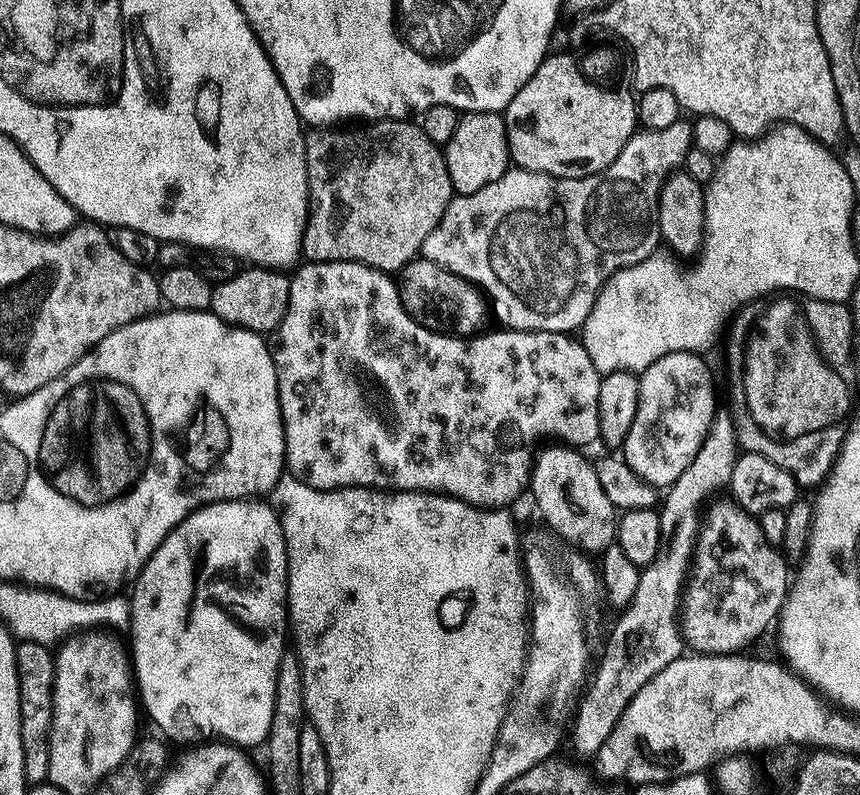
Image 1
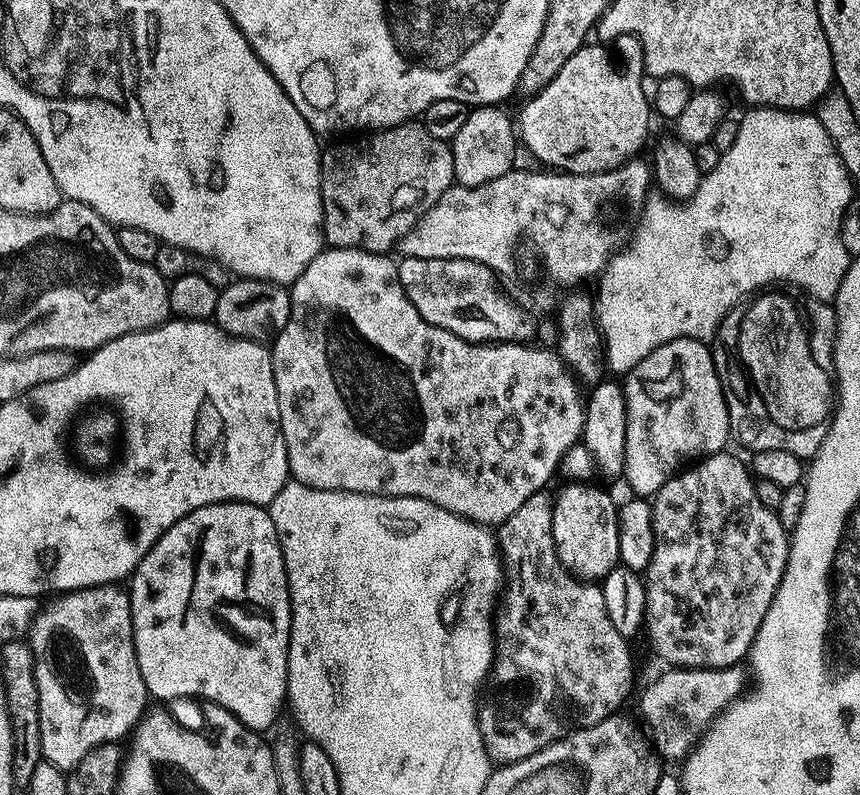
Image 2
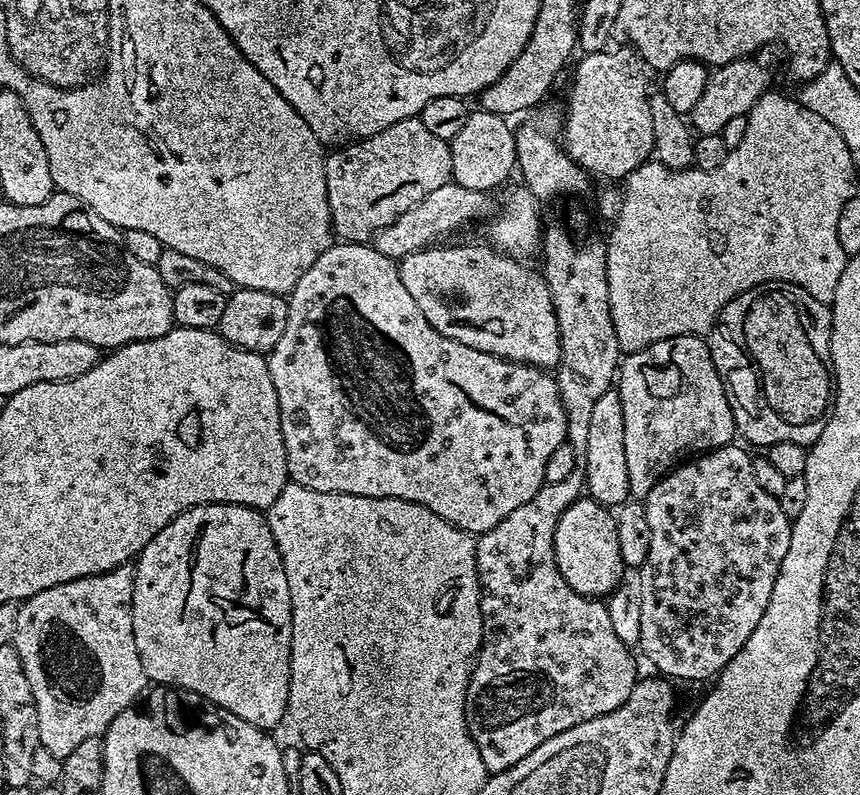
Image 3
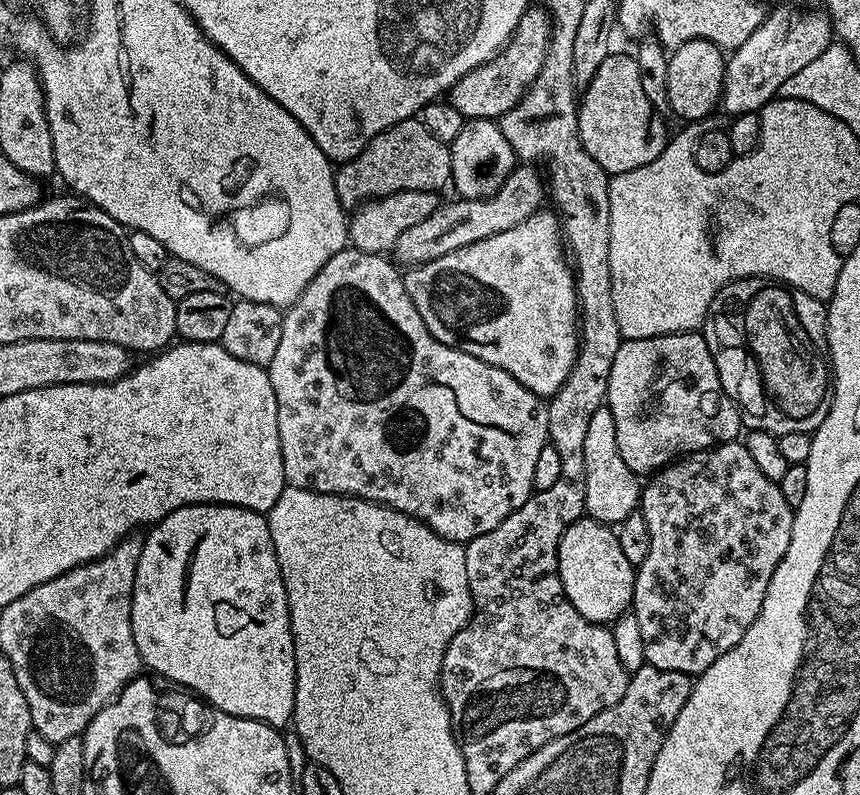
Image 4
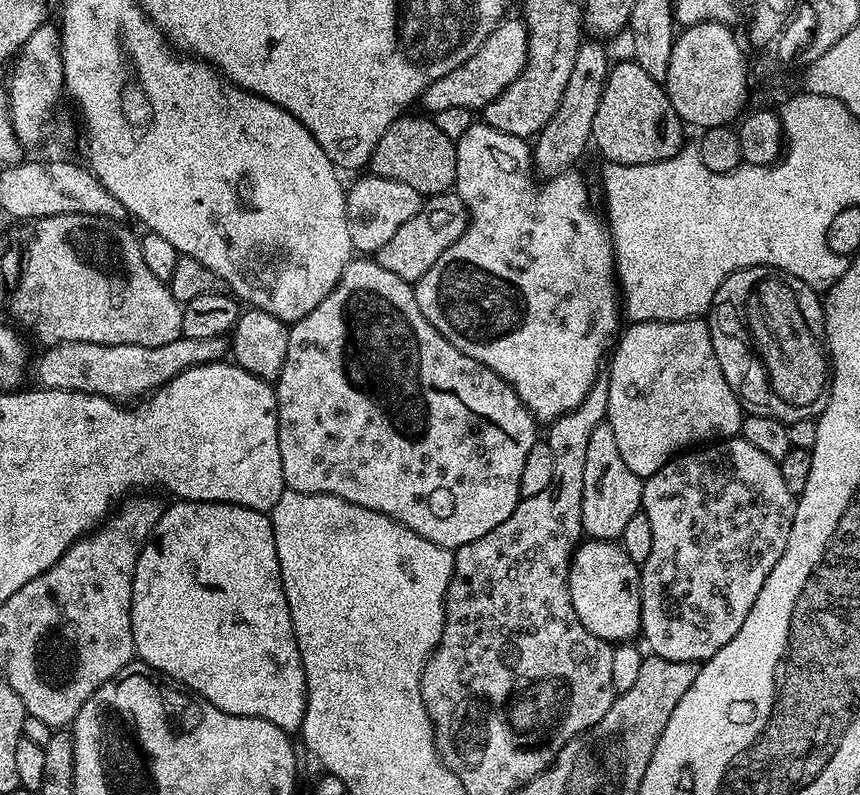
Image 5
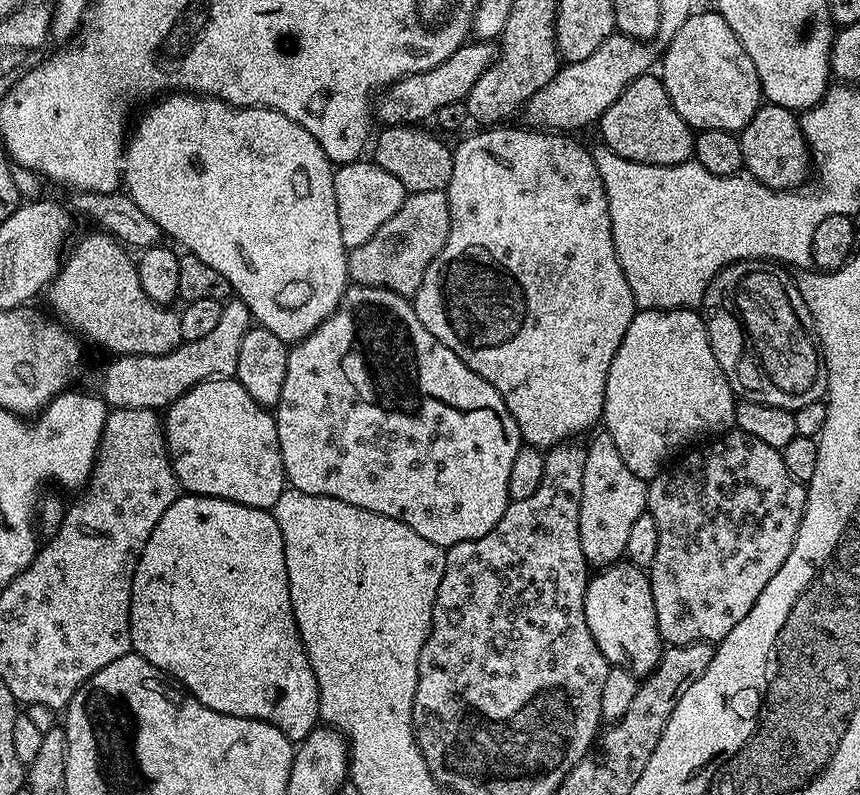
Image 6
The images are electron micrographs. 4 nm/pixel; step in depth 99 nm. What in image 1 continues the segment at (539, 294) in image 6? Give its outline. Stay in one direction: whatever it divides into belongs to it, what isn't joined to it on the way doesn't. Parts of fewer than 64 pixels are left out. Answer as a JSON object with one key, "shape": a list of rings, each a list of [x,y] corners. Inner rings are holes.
{"shape":[[[470,112],[461,115],[454,138],[443,145],[446,170],[450,170],[453,193],[473,192],[498,178],[502,178],[510,167],[508,135],[504,117],[499,112]],[[423,258],[412,260],[400,269],[398,291],[400,305],[427,328],[447,330],[467,338],[479,333],[485,327],[484,319],[490,316],[490,308],[481,289],[458,274]]]}

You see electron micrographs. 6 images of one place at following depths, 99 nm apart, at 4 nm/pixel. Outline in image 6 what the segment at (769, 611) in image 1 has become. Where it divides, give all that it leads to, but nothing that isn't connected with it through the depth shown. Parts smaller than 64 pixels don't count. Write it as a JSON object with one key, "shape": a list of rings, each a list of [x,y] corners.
{"shape":[[[733,430],[703,446],[696,446],[685,451],[676,462],[677,464],[673,468],[665,467],[654,479],[647,481],[648,507],[646,510],[658,526],[658,554],[654,554],[654,562],[648,572],[648,581],[652,587],[652,597],[654,598],[654,614],[658,614],[658,630],[661,641],[665,645],[719,642],[726,638],[726,634],[730,634],[730,630],[734,630],[734,626],[738,626],[738,622],[742,622],[742,618],[746,618],[746,614],[750,614],[758,594],[762,594],[762,590],[766,590],[766,582],[770,582],[770,578],[774,578],[774,574],[778,574],[782,562],[786,562],[786,558],[790,558],[790,550],[794,546],[800,523],[804,517],[808,489],[801,481],[792,477],[790,470],[786,470],[786,462],[781,449],[766,446],[766,442],[739,430]]]}

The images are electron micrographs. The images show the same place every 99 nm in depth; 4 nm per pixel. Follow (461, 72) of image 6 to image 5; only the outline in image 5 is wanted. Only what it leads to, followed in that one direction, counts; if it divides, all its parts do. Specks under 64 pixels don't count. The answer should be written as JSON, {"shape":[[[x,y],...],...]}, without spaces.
{"shape":[[[505,17],[482,42],[475,54],[450,74],[436,79],[423,93],[420,99],[427,113],[434,114],[447,107],[470,109],[473,112],[482,110],[494,100],[525,68],[528,57],[528,31],[521,17]]]}

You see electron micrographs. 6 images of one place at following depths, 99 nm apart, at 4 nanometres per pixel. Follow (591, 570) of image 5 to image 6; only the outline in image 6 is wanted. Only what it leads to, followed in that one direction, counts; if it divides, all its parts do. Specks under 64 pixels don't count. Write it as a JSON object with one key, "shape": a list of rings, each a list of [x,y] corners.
{"shape":[[[617,562],[601,567],[591,577],[584,595],[586,626],[598,642],[598,650],[614,668],[625,668],[637,678],[649,676],[658,666],[662,641],[658,630],[658,614],[654,614],[652,587],[648,572],[636,564]]]}

